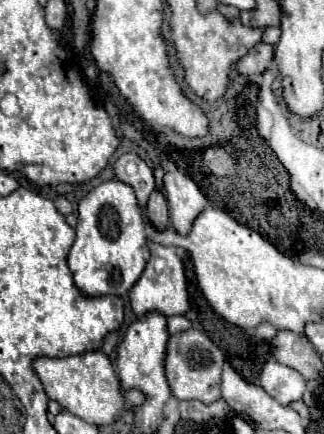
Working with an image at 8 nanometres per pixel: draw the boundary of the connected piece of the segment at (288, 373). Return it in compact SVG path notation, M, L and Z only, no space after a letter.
M271 358L263 366L259 384L281 406L289 406L289 404L301 400L301 396L305 392L303 376L297 370L291 370L289 366L275 362L275 358Z

